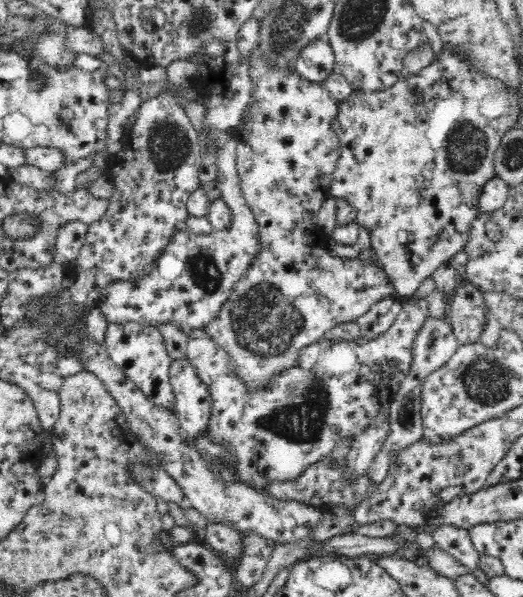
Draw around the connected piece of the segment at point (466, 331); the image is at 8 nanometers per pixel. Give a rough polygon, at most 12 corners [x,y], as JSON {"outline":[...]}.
{"outline":[[463,281],[446,319],[459,344],[478,342],[490,316],[481,287]]}

